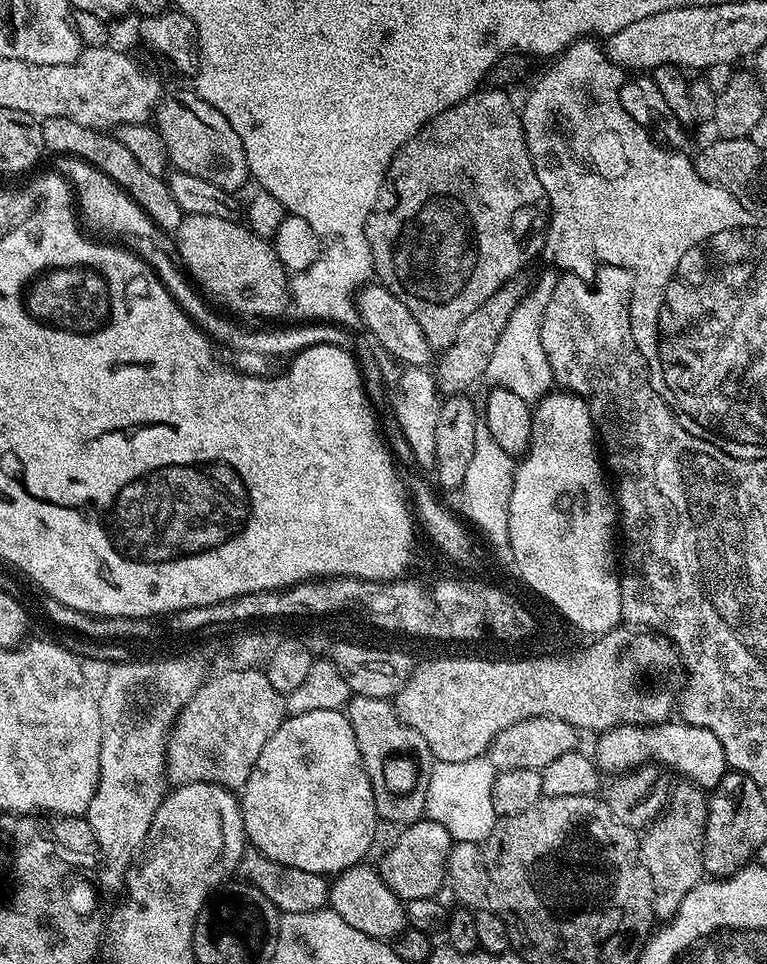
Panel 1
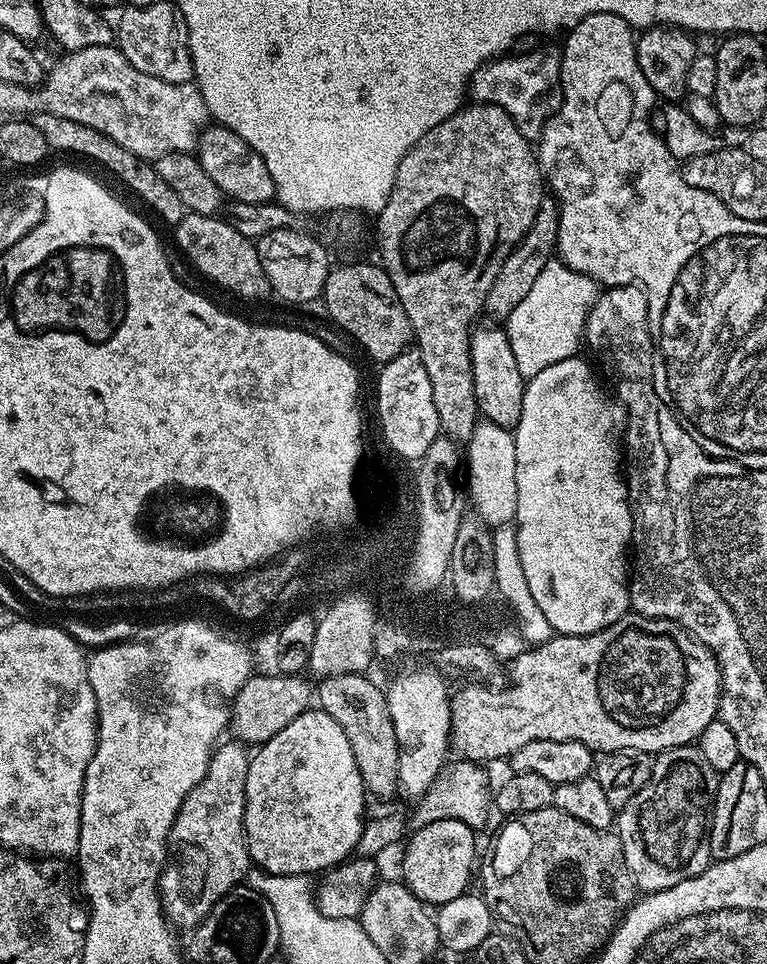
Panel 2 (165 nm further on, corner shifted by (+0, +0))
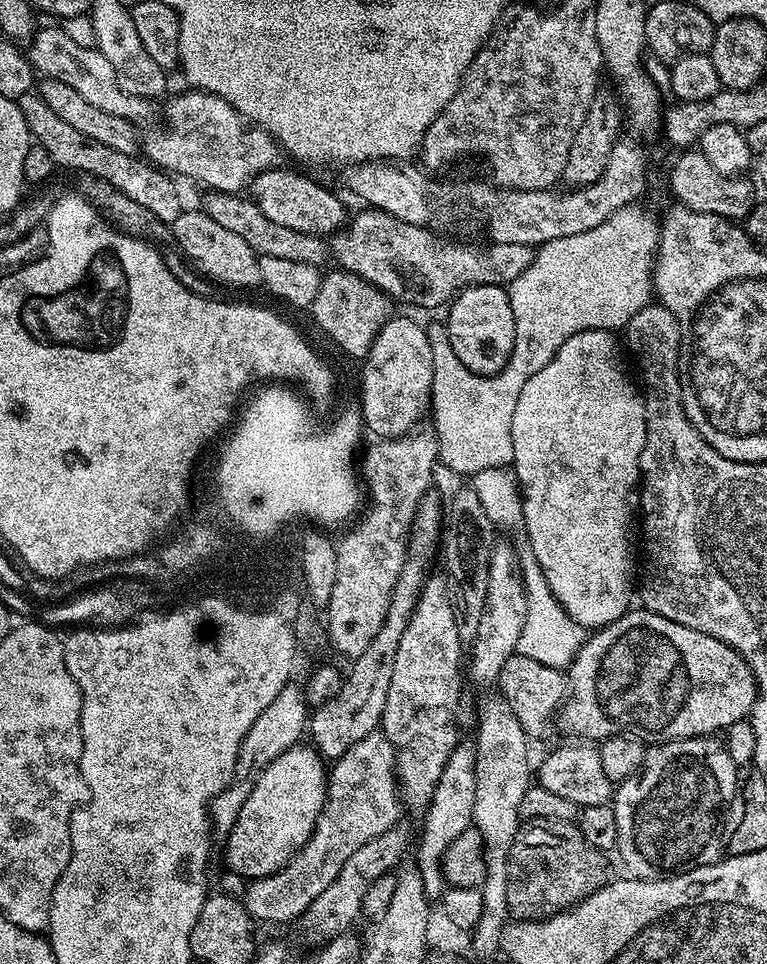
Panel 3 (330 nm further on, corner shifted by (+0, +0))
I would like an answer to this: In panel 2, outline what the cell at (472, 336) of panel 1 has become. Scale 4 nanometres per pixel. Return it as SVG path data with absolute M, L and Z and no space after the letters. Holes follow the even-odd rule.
M545 198L538 206L538 212L534 214L534 222L530 222L530 230L517 244L512 247L512 253L502 262L502 270L498 270L498 278L494 278L494 286L490 286L490 294L486 298L484 308L492 316L506 318L526 298L526 293L532 289L538 274L553 259L558 242L558 222L560 221L560 205L555 199Z

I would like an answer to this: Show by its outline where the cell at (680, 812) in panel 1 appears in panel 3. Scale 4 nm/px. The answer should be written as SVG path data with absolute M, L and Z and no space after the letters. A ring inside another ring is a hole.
M695 736L689 741L666 741L649 747L640 771L635 776L619 781L610 801L614 810L614 818L618 822L618 853L620 852L621 858L624 859L625 866L632 871L629 873L633 877L642 880L659 880L665 876L678 876L681 872L689 872L700 867L701 864L714 864L721 859L722 853L726 848L724 842L724 819L728 817L728 811L734 802L737 775L737 764L730 758L730 754L724 748L723 743L712 736Z

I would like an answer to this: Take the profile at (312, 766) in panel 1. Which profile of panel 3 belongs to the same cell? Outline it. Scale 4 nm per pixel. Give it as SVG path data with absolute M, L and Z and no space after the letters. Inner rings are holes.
M307 743L295 744L290 750L278 754L274 762L270 762L260 772L260 777L254 782L246 802L242 802L242 814L238 814L238 822L228 831L224 844L224 860L227 871L237 872L239 876L249 881L262 879L272 875L286 866L291 858L310 838L323 810L327 798L329 773L326 771L326 761L315 748Z

